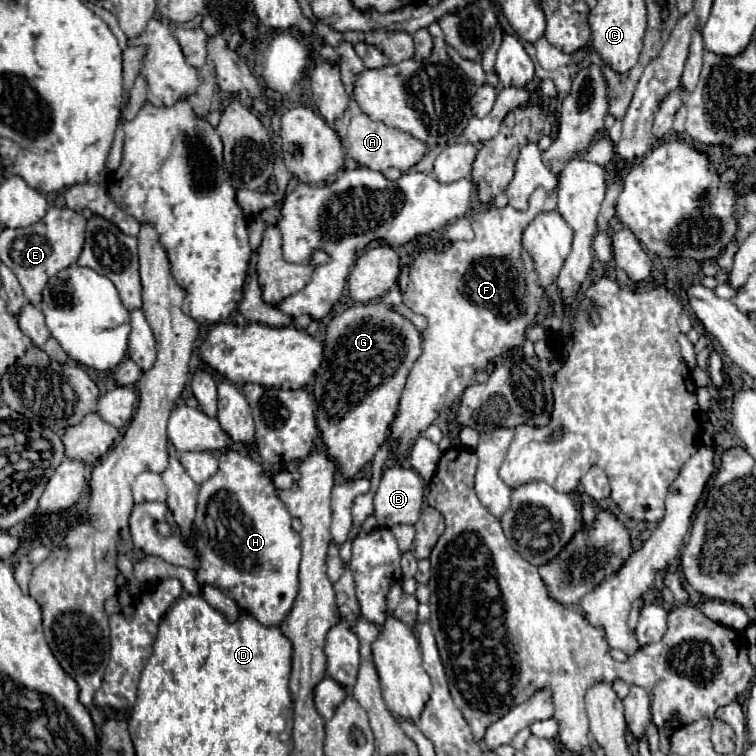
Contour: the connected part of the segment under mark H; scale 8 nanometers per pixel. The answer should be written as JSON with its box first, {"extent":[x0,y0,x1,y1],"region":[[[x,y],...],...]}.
{"extent":[130,450,300,626],"region":[[[234,450],[220,456],[218,474],[200,486],[194,536],[186,542],[176,522],[170,520],[164,502],[136,504],[130,532],[142,554],[154,554],[174,566],[194,570],[200,586],[216,586],[258,622],[274,626],[282,624],[298,594],[300,534],[292,530],[292,516],[278,498],[274,484],[264,476],[264,468],[250,460]]]}

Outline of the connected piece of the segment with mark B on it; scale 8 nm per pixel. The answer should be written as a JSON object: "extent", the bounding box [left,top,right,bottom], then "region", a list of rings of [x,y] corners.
{"extent":[374,466,424,526],"region":[[[402,466],[386,468],[380,486],[374,494],[374,510],[378,526],[416,524],[424,502],[424,482]]]}

